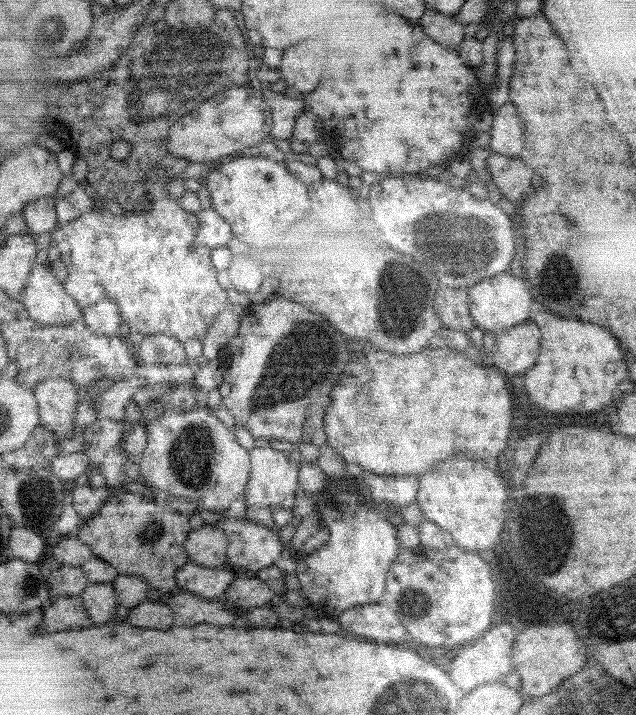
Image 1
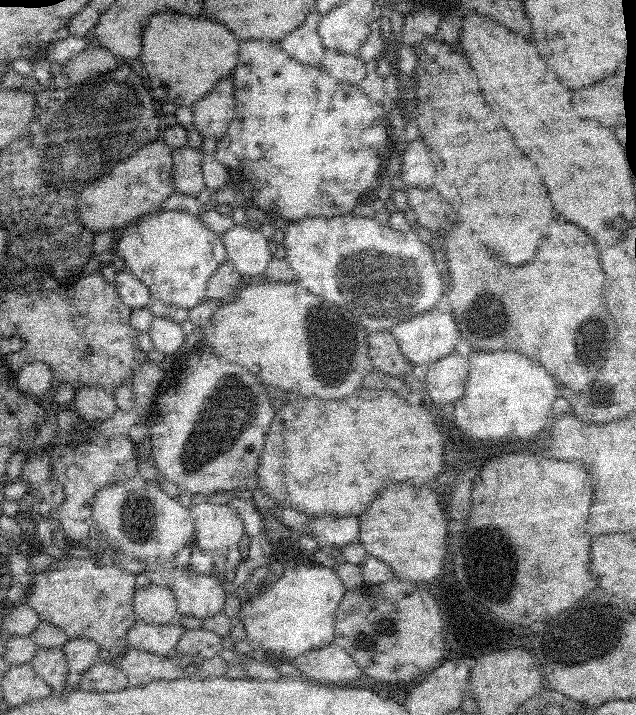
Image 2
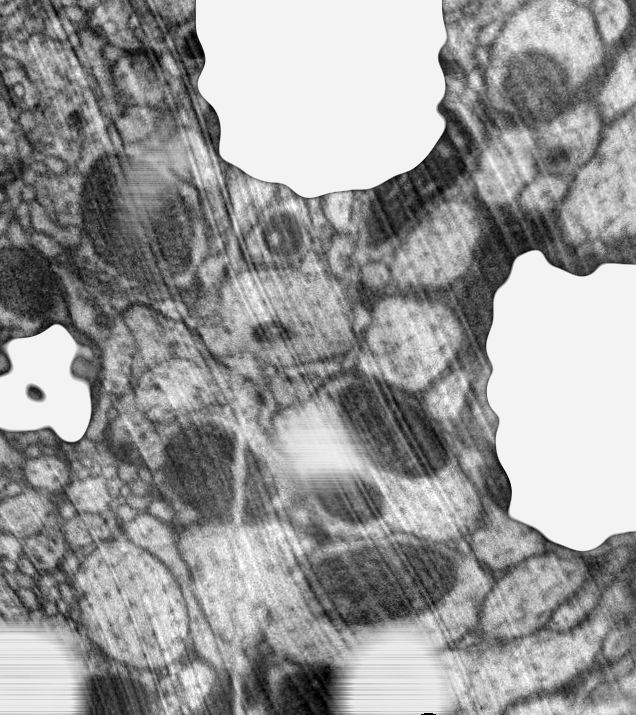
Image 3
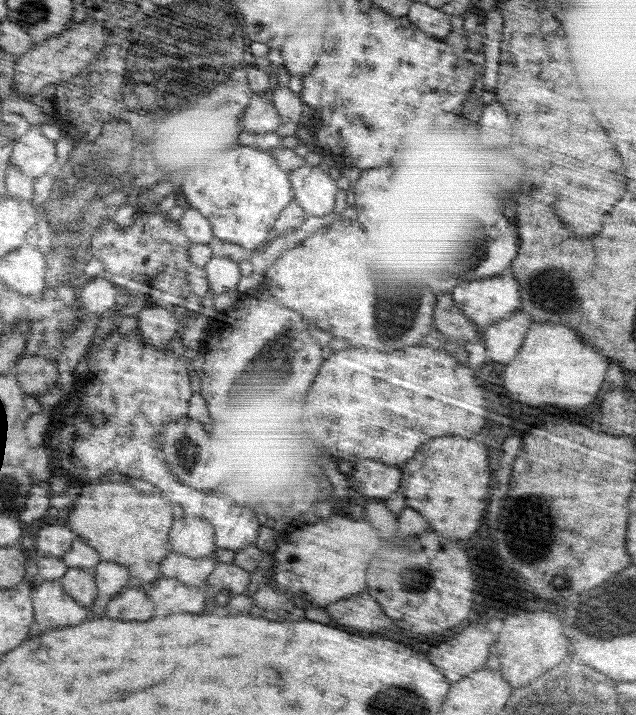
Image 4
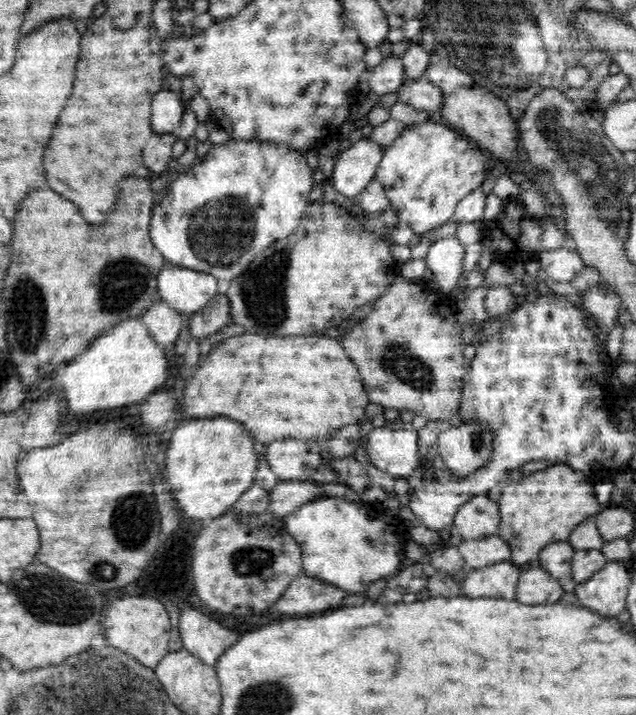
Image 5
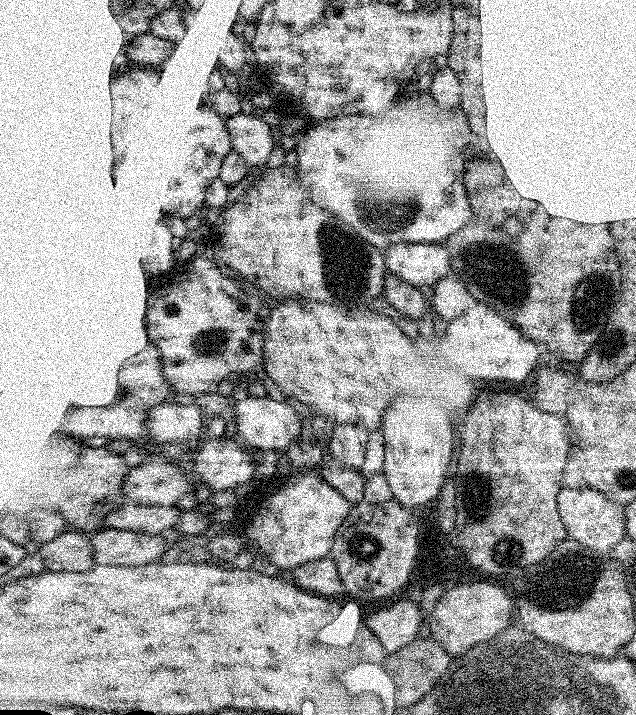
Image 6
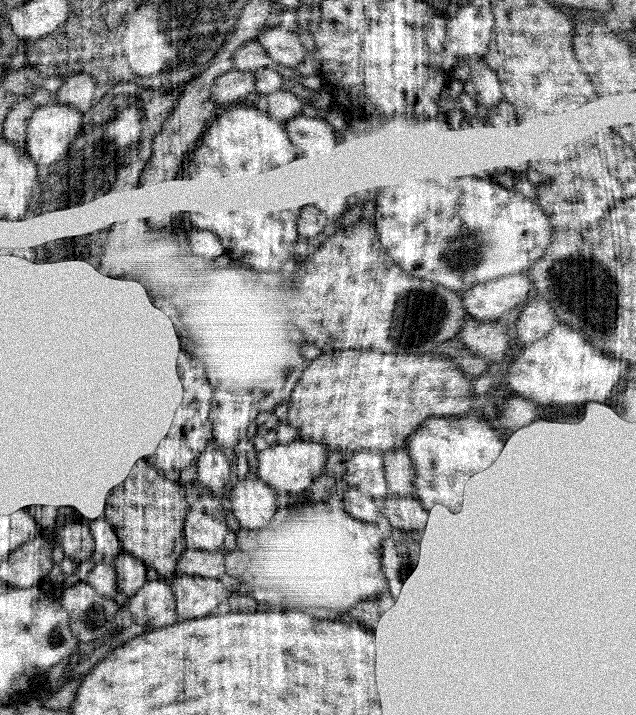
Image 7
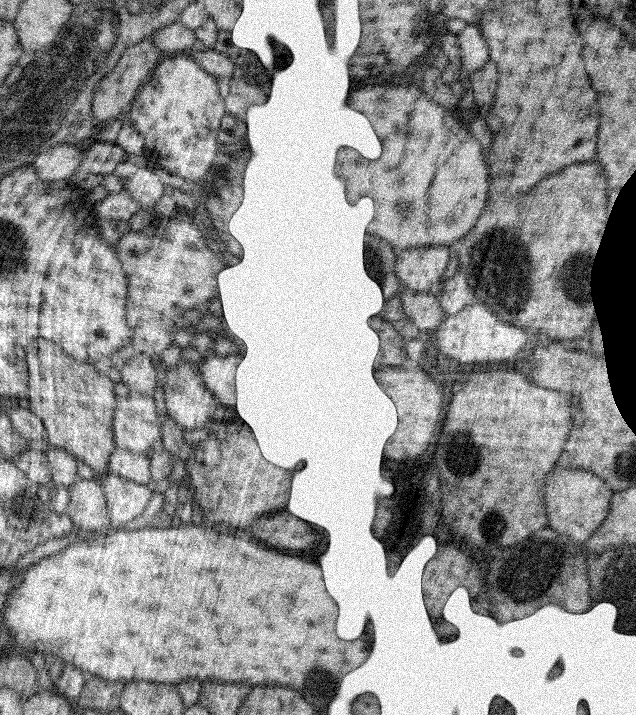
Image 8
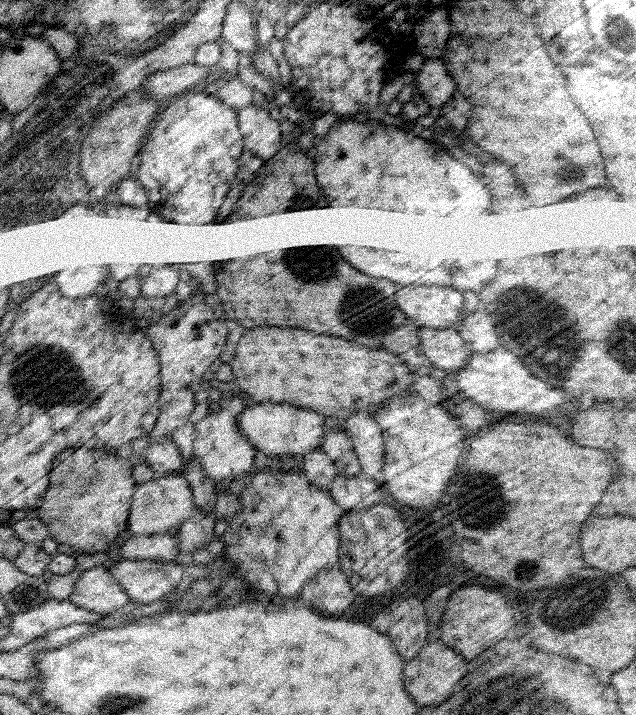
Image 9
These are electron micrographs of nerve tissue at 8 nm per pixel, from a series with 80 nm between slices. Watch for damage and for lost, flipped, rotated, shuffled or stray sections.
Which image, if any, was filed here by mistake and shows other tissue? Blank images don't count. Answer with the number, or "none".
3

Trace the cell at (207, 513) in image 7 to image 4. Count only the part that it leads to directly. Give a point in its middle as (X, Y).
(194, 535)

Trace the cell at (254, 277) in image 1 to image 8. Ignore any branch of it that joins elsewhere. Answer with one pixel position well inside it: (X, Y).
(144, 186)

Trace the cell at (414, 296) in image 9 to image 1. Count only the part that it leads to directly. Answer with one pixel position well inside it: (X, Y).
(503, 301)

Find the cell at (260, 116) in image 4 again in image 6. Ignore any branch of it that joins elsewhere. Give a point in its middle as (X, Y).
(147, 51)

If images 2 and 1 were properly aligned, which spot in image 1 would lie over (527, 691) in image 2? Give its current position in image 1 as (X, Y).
(569, 661)

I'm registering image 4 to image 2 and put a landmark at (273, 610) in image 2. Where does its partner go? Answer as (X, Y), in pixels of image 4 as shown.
(309, 558)

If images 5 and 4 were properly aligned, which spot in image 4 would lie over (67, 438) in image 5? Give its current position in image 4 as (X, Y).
(589, 425)

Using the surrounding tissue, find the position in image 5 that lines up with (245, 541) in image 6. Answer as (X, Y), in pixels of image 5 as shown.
(402, 568)

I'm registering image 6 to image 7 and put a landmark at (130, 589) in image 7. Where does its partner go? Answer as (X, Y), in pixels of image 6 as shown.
(41, 534)

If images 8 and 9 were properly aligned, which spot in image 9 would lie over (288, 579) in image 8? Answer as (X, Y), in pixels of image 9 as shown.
(339, 645)

